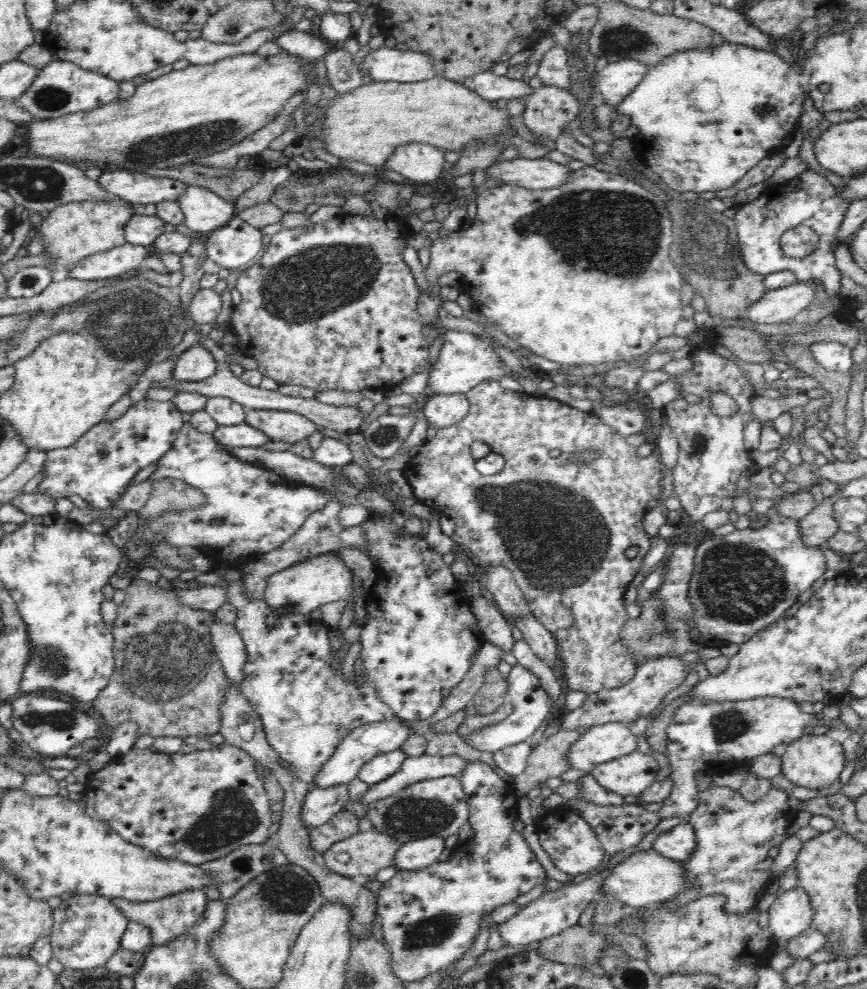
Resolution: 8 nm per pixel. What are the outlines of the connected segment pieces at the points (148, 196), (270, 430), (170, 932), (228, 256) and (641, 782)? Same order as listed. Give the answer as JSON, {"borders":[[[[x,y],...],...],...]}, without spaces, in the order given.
{"borders":[[[[104,171],[96,181],[113,197],[138,204],[158,204],[167,200],[176,201],[177,196],[188,188],[180,180],[155,178],[142,171]]],[[[248,409],[245,423],[263,432],[272,442],[294,445],[318,430],[316,423],[301,414],[281,410]]],[[[184,889],[182,892],[172,893],[158,900],[144,902],[128,901],[116,897],[110,899],[129,921],[139,922],[149,928],[152,946],[166,944],[169,940],[183,935],[189,928],[192,928],[196,919],[204,912],[208,900],[202,889]]],[[[235,216],[206,237],[207,256],[221,268],[250,266],[262,248],[262,231]]],[[[639,751],[631,752],[609,760],[604,764],[596,765],[590,774],[606,791],[620,796],[637,796],[656,780],[658,762],[652,755]]]]}

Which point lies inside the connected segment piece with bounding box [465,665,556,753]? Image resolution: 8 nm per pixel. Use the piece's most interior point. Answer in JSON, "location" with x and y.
{"location":[532,703]}

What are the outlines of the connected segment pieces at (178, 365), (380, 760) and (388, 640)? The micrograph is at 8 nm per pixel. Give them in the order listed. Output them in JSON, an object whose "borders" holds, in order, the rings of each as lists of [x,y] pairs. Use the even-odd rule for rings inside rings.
{"borders":[[[[194,344],[176,359],[172,379],[176,382],[201,381],[216,374],[218,369],[212,353],[202,345]]],[[[401,748],[392,752],[380,753],[362,765],[357,777],[368,785],[376,784],[398,772],[406,757],[407,754],[402,752]]],[[[382,517],[380,520],[370,518],[362,524],[362,528],[367,537],[367,550],[369,551],[369,555],[375,558],[380,564],[380,567],[377,568],[380,580],[378,580],[378,584],[365,596],[367,615],[364,616],[364,624],[359,636],[359,641],[362,645],[360,660],[364,661],[362,662],[362,668],[364,668],[363,674],[365,674],[367,682],[373,684],[373,687],[376,688],[378,698],[392,709],[397,719],[404,721],[426,720],[433,715],[433,712],[438,710],[438,707],[445,699],[442,695],[442,690],[446,688],[450,690],[450,688],[455,687],[464,678],[464,675],[470,670],[470,667],[472,667],[473,662],[471,659],[479,653],[479,650],[486,640],[483,638],[483,632],[480,632],[478,628],[477,618],[473,616],[470,606],[462,605],[464,604],[462,585],[455,580],[452,569],[444,563],[443,556],[430,548],[424,540],[424,536],[408,536],[406,539],[399,539],[397,533],[401,533],[402,529],[394,524],[390,517]]]]}

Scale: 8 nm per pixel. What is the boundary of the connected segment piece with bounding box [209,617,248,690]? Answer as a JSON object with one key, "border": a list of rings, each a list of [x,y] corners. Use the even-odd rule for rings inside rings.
{"border":[[[215,617],[209,631],[213,651],[216,652],[217,659],[224,668],[228,682],[241,690],[241,682],[244,678],[243,669],[248,660],[241,634],[236,630],[235,625],[224,624]]]}

